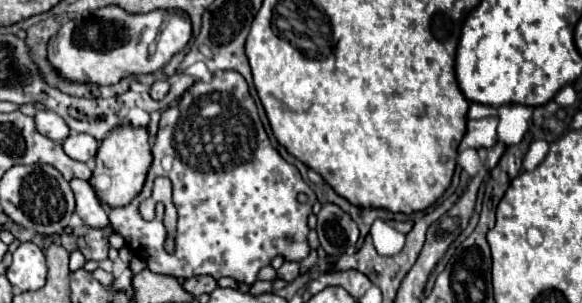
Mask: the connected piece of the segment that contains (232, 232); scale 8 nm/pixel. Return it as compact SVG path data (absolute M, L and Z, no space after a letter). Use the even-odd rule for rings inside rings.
M223 71L213 75L209 83L197 81L177 105L161 113L159 131L153 143L153 165L149 169L143 191L125 207L111 207L109 221L115 233L119 233L129 251L143 259L153 273L171 275L175 279L189 279L197 275L211 275L213 279L233 277L239 283L253 285L261 267L269 265L273 257L283 255L287 261L301 261L309 253L307 243L307 215L317 201L313 189L301 179L295 165L287 163L277 149L273 149L269 135L257 113L257 105L249 95L247 81L235 71ZM157 177L169 177L173 183L173 205L177 209L175 251L167 253L165 239L167 229L163 223L165 207L155 205L155 217L145 221L139 213L141 201L151 197L153 181Z

